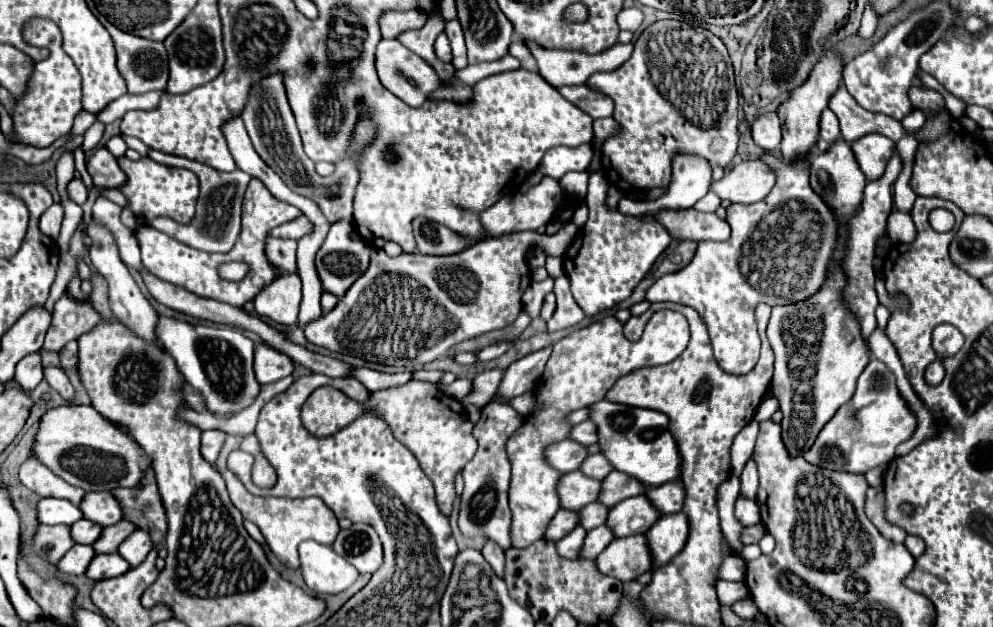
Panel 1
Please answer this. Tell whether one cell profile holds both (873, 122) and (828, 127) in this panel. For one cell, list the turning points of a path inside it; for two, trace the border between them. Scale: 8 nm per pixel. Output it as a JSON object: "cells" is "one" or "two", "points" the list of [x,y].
{"cells":"two","points":[[828,107],[835,113],[835,116],[837,116],[838,118],[840,124],[840,138]]}

